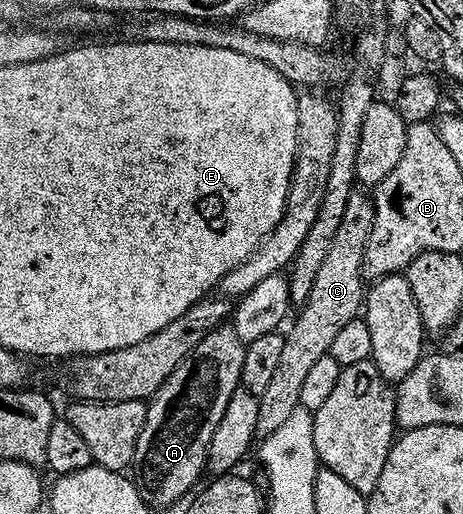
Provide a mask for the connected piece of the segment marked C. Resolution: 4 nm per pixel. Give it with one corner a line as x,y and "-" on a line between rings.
355,191
351,199
347,199
343,227
339,227
339,235
335,235
331,252
315,279
309,302
298,312
301,314
298,315
297,322
296,317
292,322
293,330
285,337
283,356
275,370
274,379
260,397
258,442
275,435
275,431
279,431
279,427
283,427
283,423
287,423
287,419
291,419
291,415
295,415
295,411
301,408
301,396
308,373
315,368
315,363
319,363
319,359
329,356
331,343
335,343
339,331
343,331
347,323
358,320
366,308
365,249
369,245
373,220
378,211
374,198
361,192
365,191

